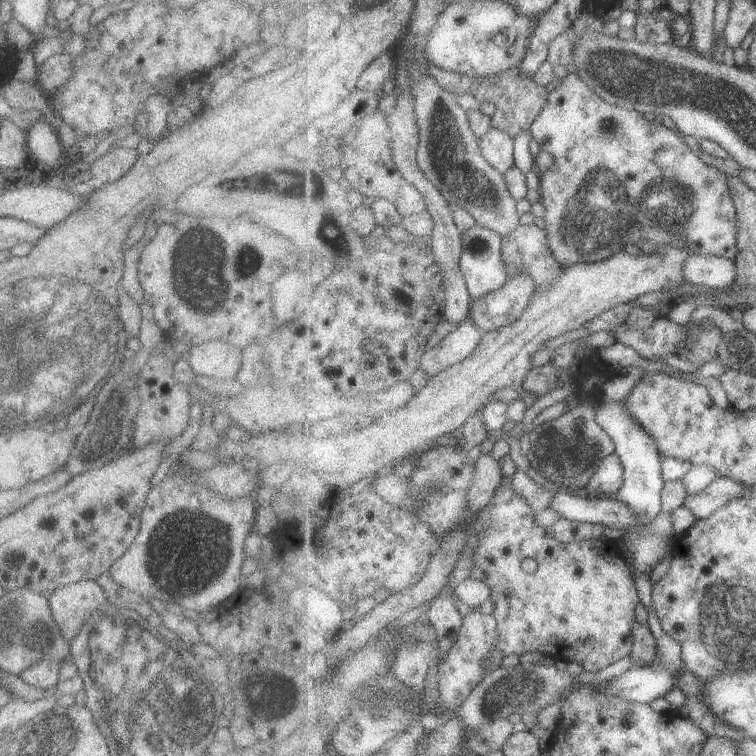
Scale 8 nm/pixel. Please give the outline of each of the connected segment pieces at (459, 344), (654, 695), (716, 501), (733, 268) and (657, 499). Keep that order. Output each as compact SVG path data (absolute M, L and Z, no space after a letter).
M467 320L445 339L424 352L422 368L428 372L428 376L438 376L448 366L464 362L478 350L485 333L473 320Z
M654 604L648 608L648 613L648 622L659 640L658 660L654 664L650 662L648 666L633 666L623 675L614 677L610 682L604 683L603 688L604 692L608 692L612 696L620 696L622 700L634 700L634 702L640 702L640 704L650 704L650 702L654 702L658 698L671 697L676 690L679 690L676 685L677 678L681 670L685 669L684 666L687 666L684 657L684 644L678 642L672 634L666 632Z
M732 477L715 480L698 496L687 496L684 504L697 520L710 518L720 508L728 506L732 500L742 498L750 492L751 486Z
M692 256L684 264L684 278L692 284L723 289L736 283L739 270L736 261L720 256Z
M628 398L623 401L615 401L600 404L597 408L598 422L608 430L612 438L617 442L617 453L622 458L625 468L624 486L616 497L626 504L630 504L634 514L638 516L640 525L646 526L654 522L662 514L662 492L666 486L664 472L662 472L662 462L667 458L660 452L658 440L642 426L642 422L632 414L628 406Z

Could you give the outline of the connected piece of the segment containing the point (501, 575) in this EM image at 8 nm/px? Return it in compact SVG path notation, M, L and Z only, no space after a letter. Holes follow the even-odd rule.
M508 477L504 478L503 484L500 484L500 488L498 488L494 500L492 500L478 516L474 516L474 526L472 526L474 534L472 534L472 538L468 540L468 547L462 558L472 556L474 563L478 562L478 566L476 566L476 570L474 570L474 576L483 580L492 588L493 594L491 600L495 602L495 614L498 617L500 625L500 640L498 640L498 644L496 644L496 648L494 648L490 660L488 660L484 666L486 666L488 672L492 674L503 667L502 661L506 656L510 656L510 654L522 655L528 651L536 652L539 650L544 655L549 655L558 661L564 660L568 662L576 660L582 664L584 670L588 672L603 671L611 664L614 664L614 662L624 660L624 658L631 656L633 648L635 647L635 636L633 632L635 631L636 614L638 614L636 610L638 610L638 606L640 606L640 592L638 592L636 578L632 575L633 568L630 566L629 560L627 560L622 551L619 541L602 537L601 539L583 540L577 543L564 544L564 542L560 542L560 540L554 538L552 528L540 526L535 522L536 511L537 508L530 506L530 502L528 502L524 496L520 496L520 492L516 492L513 477ZM471 545L474 546L474 553L469 554ZM528 558L538 563L538 568L531 573L524 570L524 560L528 560Z

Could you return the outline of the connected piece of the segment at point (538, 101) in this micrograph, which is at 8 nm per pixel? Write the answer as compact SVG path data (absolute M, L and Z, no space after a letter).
M522 67L510 68L502 74L472 79L472 95L476 98L492 98L498 108L498 114L494 118L494 126L506 130L508 134L517 136L522 132L531 132L532 125L539 118L548 104L552 86L540 86L530 74L526 74Z

